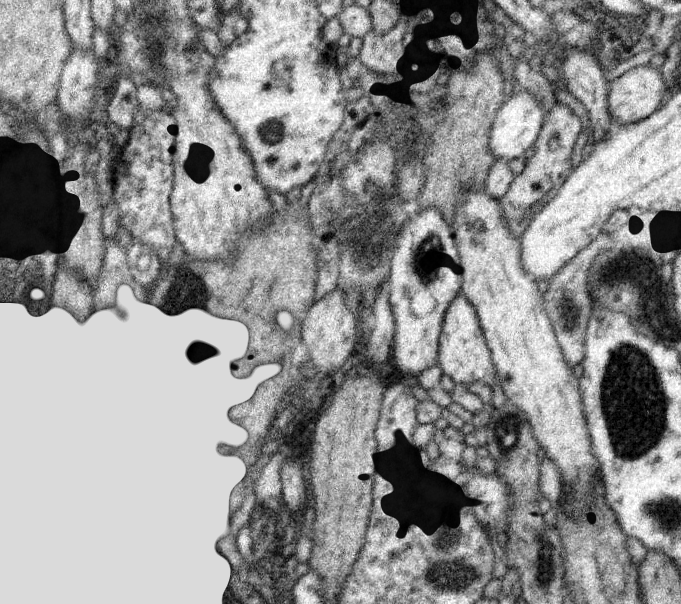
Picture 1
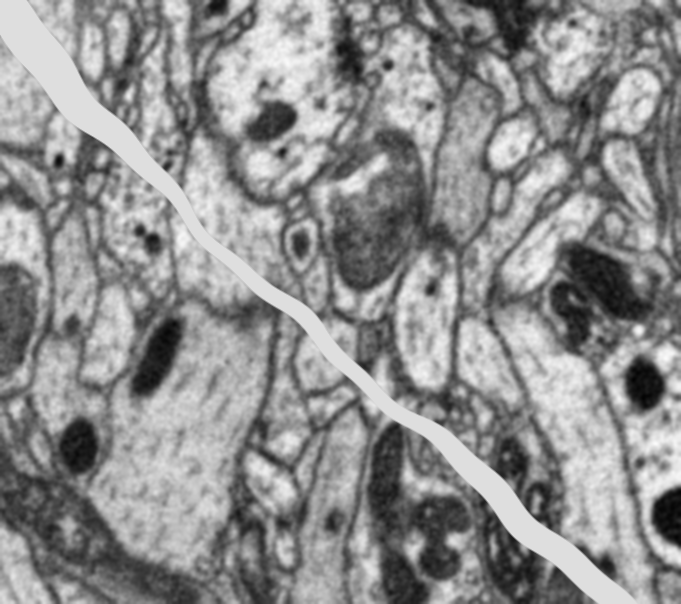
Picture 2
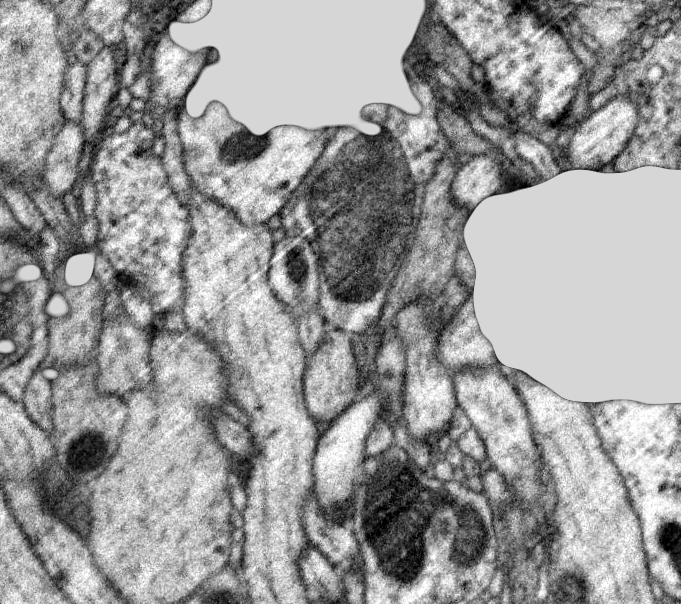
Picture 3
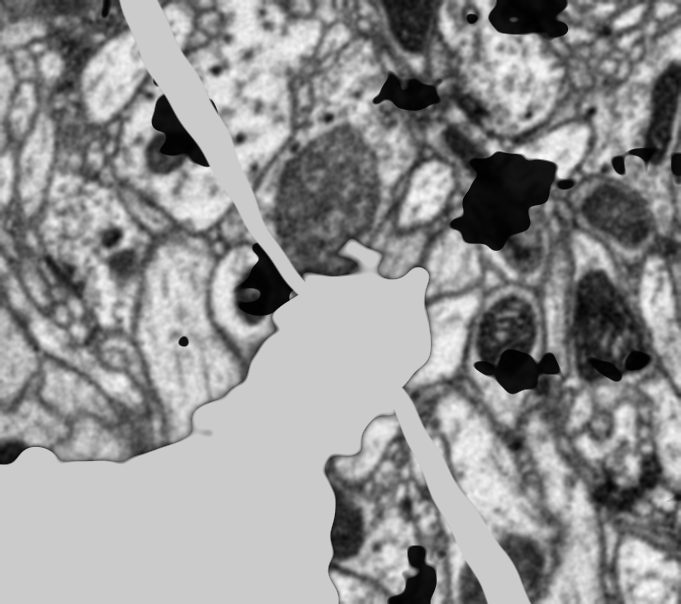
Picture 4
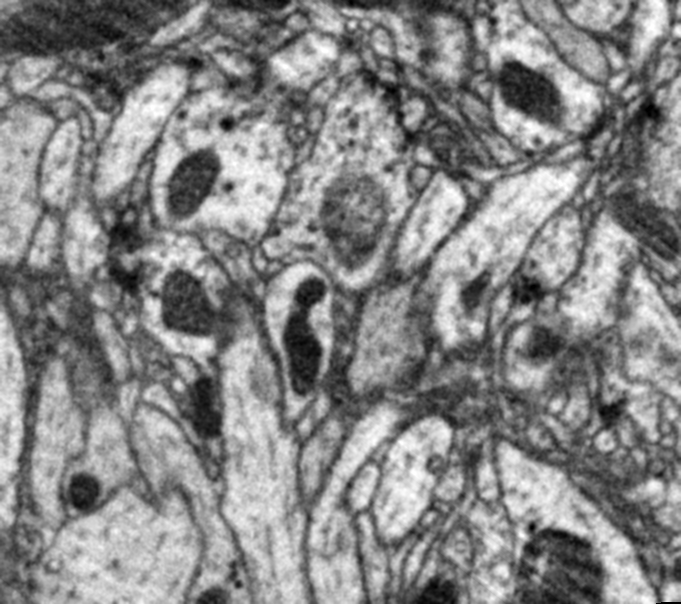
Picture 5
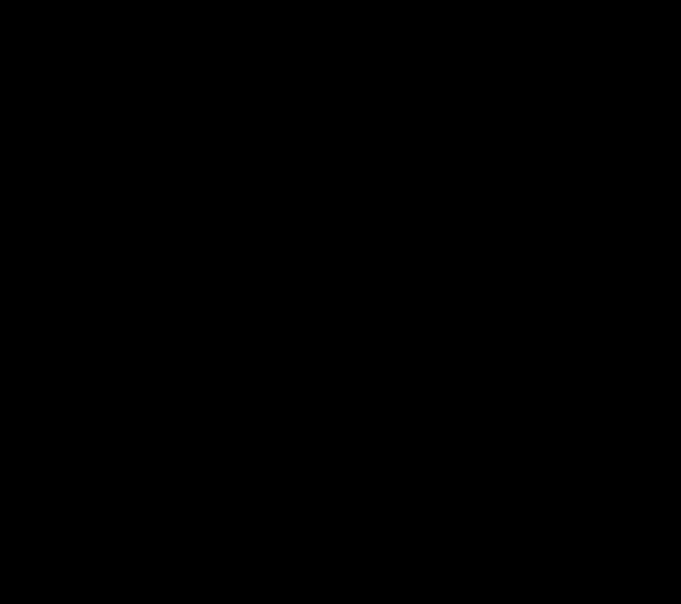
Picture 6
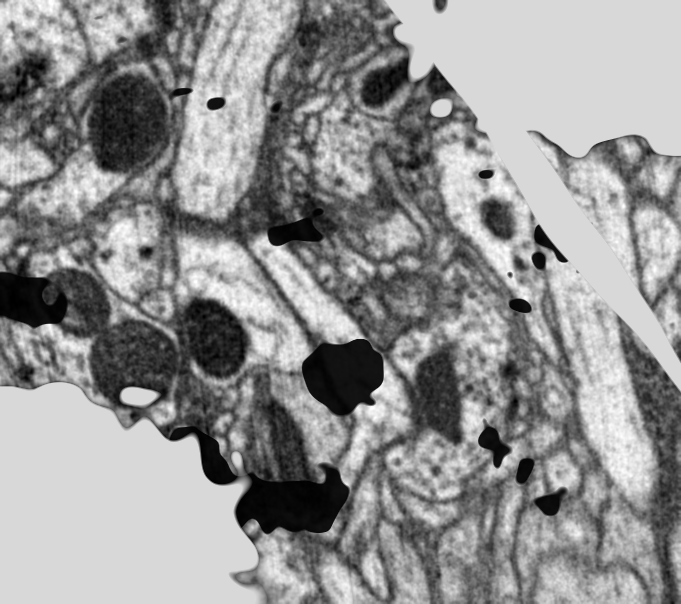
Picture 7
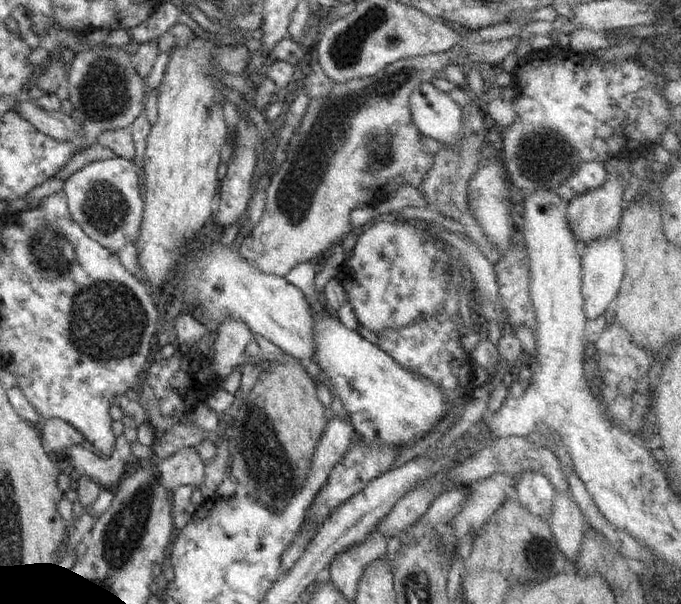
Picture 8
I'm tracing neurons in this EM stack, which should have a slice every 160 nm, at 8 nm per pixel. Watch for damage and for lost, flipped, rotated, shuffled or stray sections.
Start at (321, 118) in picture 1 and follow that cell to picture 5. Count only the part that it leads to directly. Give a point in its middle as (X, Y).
(224, 163)

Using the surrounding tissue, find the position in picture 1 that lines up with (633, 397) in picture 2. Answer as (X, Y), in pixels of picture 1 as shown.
(617, 413)

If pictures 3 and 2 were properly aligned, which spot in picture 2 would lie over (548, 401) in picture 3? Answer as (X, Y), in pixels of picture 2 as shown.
(561, 388)

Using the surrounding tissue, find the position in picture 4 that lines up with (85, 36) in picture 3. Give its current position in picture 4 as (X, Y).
(43, 22)

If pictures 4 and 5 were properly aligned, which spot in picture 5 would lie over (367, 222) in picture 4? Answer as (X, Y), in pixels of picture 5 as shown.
(398, 232)

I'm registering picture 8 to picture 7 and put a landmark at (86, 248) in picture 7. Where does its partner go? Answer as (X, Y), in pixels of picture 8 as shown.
(69, 196)

